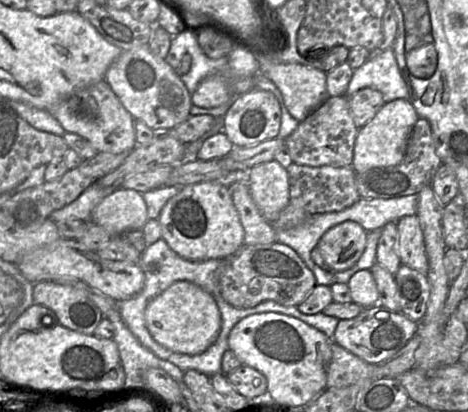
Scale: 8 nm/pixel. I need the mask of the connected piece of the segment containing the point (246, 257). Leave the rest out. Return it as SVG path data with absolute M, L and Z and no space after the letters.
M280 242L243 245L234 255L216 260L222 261L219 280L221 296L239 309L253 308L268 300L297 307L317 285L314 274L297 252Z

